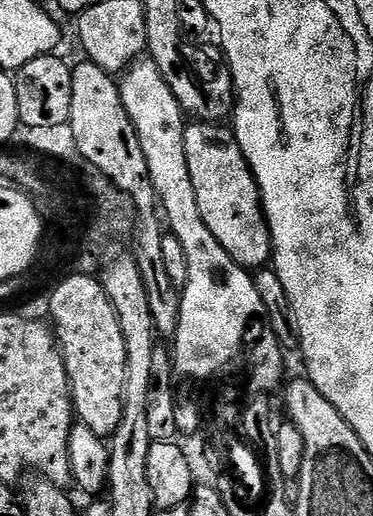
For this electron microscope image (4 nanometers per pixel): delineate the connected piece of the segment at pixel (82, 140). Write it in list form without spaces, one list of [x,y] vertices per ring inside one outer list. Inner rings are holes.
[[[81,61],[72,67],[72,80],[74,101],[70,124],[77,141],[79,158],[84,159],[85,164],[97,166],[119,190],[130,195],[133,205],[136,206],[134,244],[136,243],[137,252],[135,251],[134,258],[139,266],[139,272],[142,273],[143,284],[146,285],[151,316],[154,317],[159,336],[175,336],[180,316],[180,294],[177,286],[170,281],[170,275],[166,270],[162,249],[165,232],[162,230],[161,216],[156,212],[158,196],[154,185],[148,179],[146,157],[142,157],[138,133],[126,113],[126,105],[122,103],[119,82],[102,69],[98,69],[98,65],[87,61]]]

